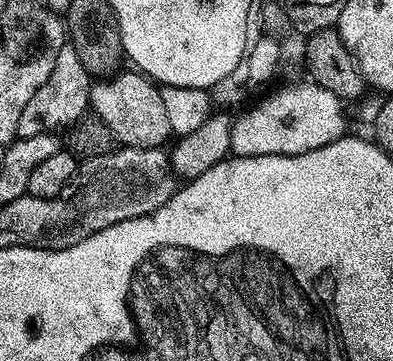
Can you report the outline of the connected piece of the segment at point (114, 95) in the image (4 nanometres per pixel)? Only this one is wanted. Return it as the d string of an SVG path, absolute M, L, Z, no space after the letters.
M117 71L110 77L97 80L91 86L89 91L91 112L99 117L102 123L106 123L106 127L110 127L113 138L121 146L130 149L155 149L163 146L165 144L163 141L167 137L171 138L173 131L170 127L170 118L166 115L166 103L162 103L160 89L139 71L124 72Z

